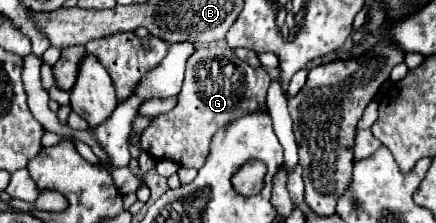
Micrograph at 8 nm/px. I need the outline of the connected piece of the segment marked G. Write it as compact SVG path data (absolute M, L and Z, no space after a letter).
M197 46L195 54L187 62L185 82L177 106L155 118L155 124L141 134L139 148L155 160L173 160L183 168L199 170L205 164L209 144L221 126L267 108L265 96L269 82L271 78L265 68L251 68L245 60L237 58L231 48Z

